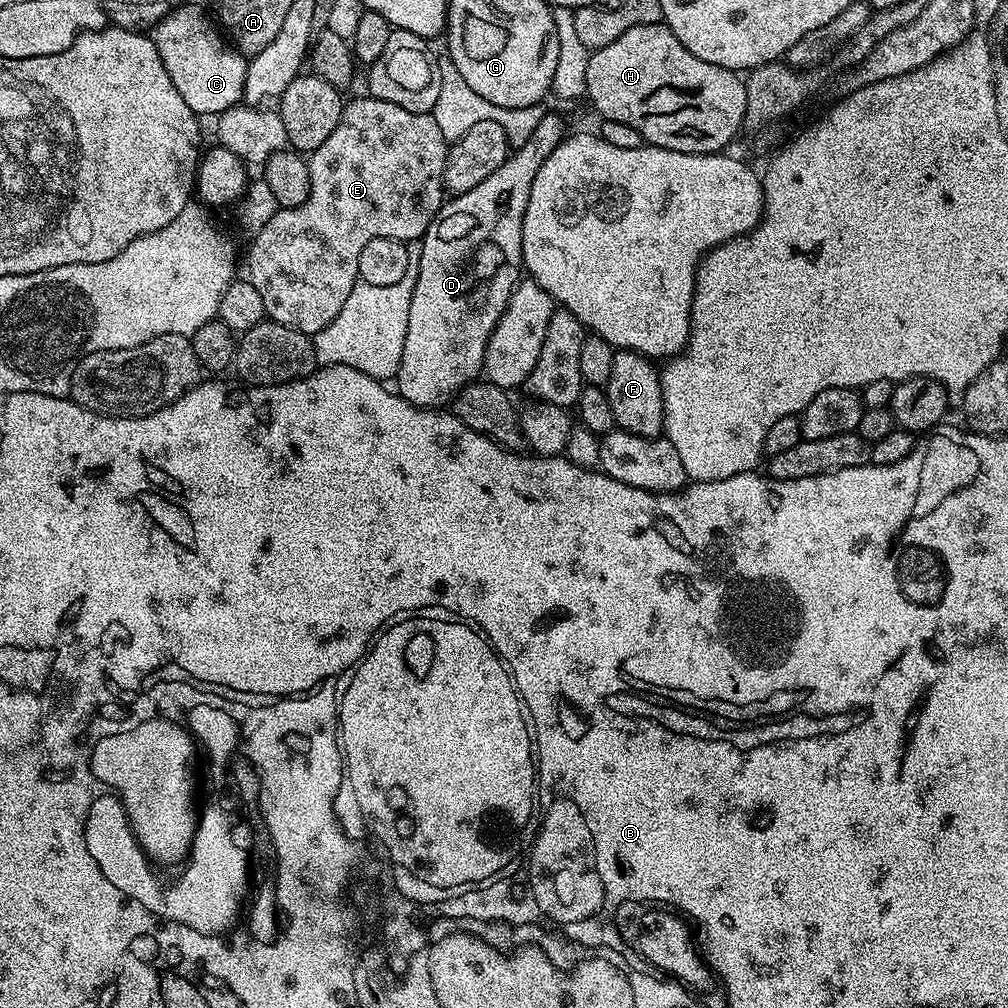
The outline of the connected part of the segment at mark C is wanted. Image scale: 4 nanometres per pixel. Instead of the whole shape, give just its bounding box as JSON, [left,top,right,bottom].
[150,4,248,118]

